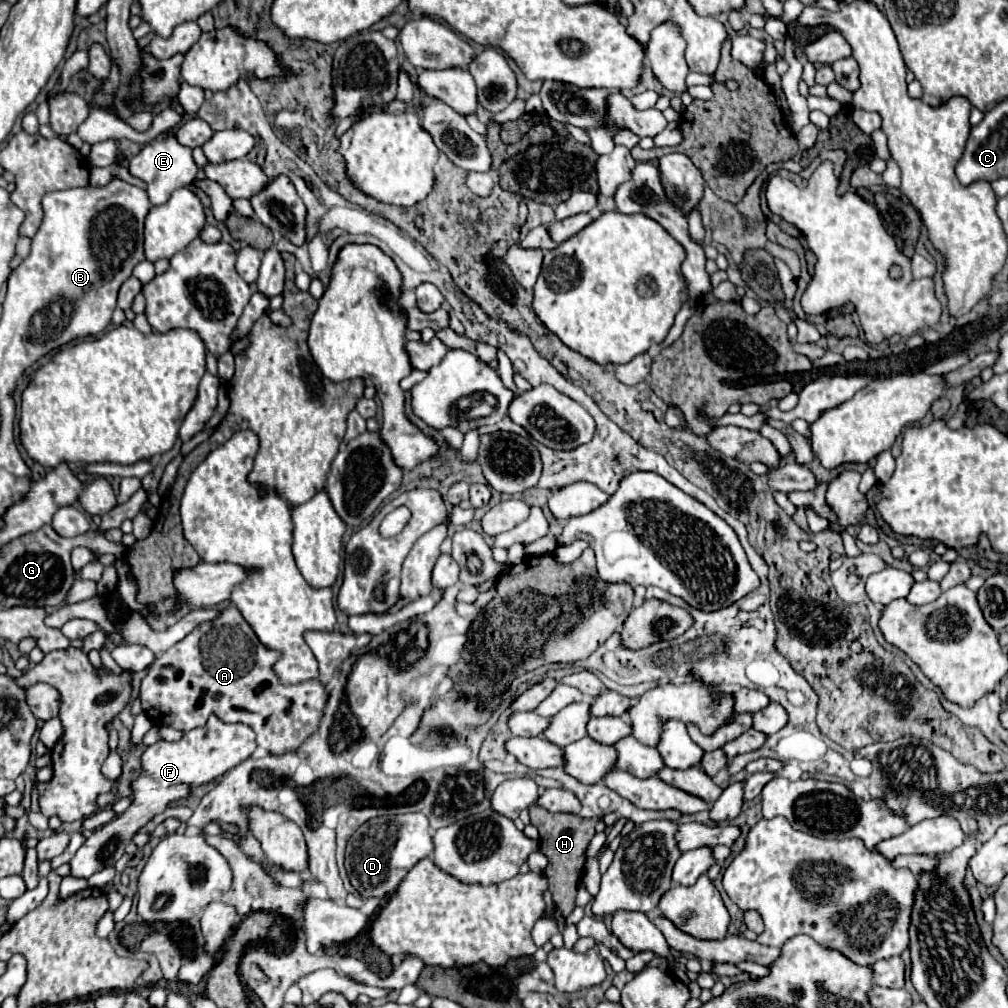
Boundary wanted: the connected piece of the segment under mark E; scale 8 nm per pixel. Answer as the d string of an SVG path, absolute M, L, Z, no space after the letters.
M175 137L167 141L151 141L147 143L131 161L129 161L129 173L141 181L147 183L147 195L153 205L163 205L169 201L171 193L179 187L187 187L195 181L197 165L191 157L189 147L181 147Z

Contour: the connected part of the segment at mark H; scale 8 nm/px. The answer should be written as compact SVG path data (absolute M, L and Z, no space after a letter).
M539 805L529 807L529 817L531 817L531 823L539 829L539 835L541 835L539 849L549 861L543 873L549 881L549 891L553 893L553 903L559 905L559 909L563 911L565 917L569 917L569 913L575 907L575 895L577 895L577 887L581 881L583 865L585 865L585 849L587 849L591 837L595 835L595 829L593 829L595 819L583 819L573 813L549 813Z

